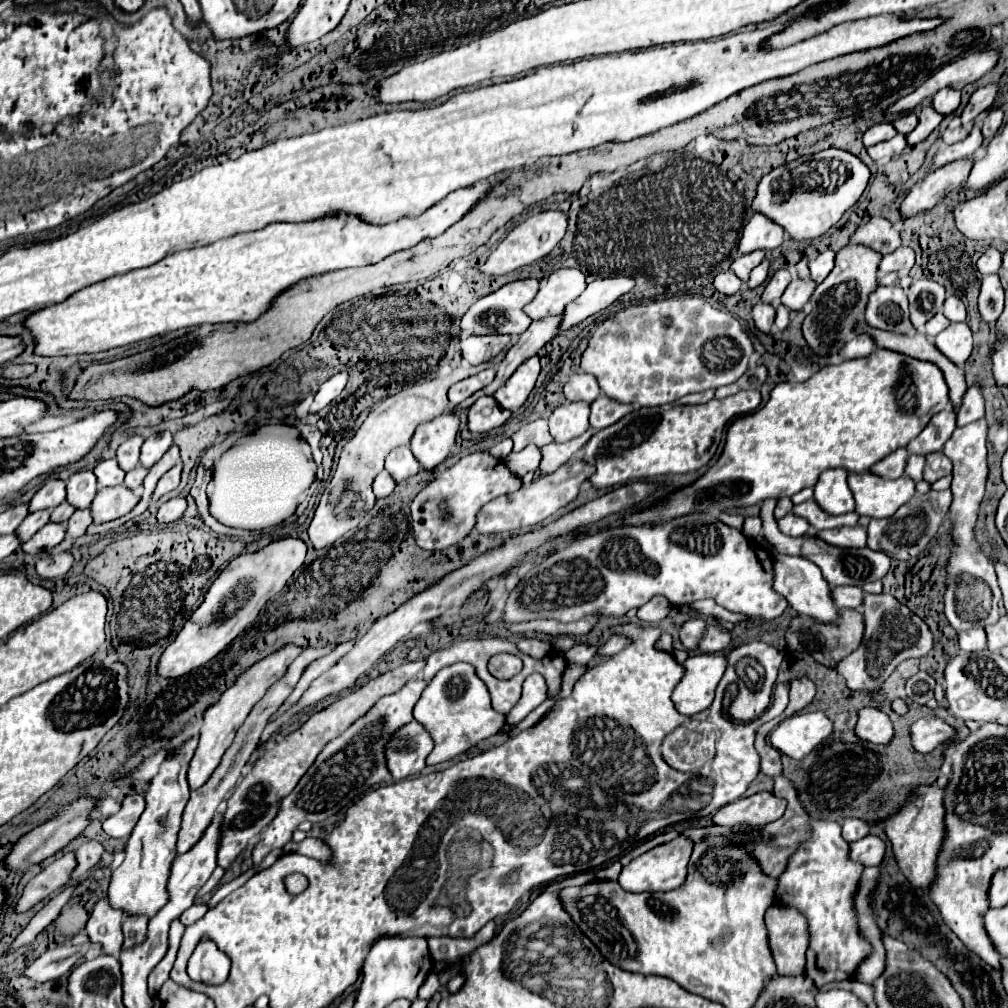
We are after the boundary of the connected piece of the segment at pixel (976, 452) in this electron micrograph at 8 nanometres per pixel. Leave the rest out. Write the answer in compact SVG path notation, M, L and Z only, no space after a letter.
M980 419L976 423L956 427L952 437L944 445L946 457L954 463L954 479L952 479L952 493L954 501L950 507L952 517L952 555L948 559L948 577L946 577L946 593L944 593L944 613L950 621L950 625L956 631L966 631L978 625L978 621L984 617L984 611L990 611L994 595L1000 593L994 565L984 559L984 553L980 553L974 537L974 523L976 523L976 509L984 495L984 483L988 477L988 463L986 463L986 419Z

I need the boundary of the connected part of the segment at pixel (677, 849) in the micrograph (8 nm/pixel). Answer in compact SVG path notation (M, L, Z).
M684 835L676 837L674 841L662 843L662 845L654 847L654 849L650 849L648 853L636 857L634 861L630 861L622 869L618 883L626 891L672 891L672 889L680 887L686 881L688 861L690 861L692 847L692 842L688 837L684 837Z

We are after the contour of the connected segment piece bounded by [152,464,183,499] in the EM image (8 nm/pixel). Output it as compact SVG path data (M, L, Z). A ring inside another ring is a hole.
M182 464L174 465L168 473L162 475L162 479L158 481L158 485L156 485L156 489L154 489L152 499L160 499L162 495L166 495L166 493L170 493L170 491L174 491L174 489L178 487L178 483L180 483L181 479L182 468Z

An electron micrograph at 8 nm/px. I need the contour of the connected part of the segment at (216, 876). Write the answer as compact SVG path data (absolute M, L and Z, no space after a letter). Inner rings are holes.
M217 866L216 869L214 869L214 873L212 873L212 877L210 877L210 879L204 883L204 887L198 891L196 899L202 899L202 897L208 895L210 891L214 891L214 887L219 884L222 875L224 875L224 869L220 869L220 866Z

